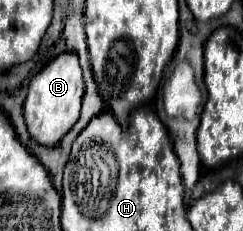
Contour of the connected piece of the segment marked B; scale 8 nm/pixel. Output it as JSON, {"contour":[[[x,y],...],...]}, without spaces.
{"contour":[[[64,52],[30,80],[28,96],[24,102],[24,118],[30,136],[42,146],[56,146],[60,138],[78,120],[82,96],[84,96],[84,82],[82,82],[82,68],[78,64],[78,56],[74,52]]]}

